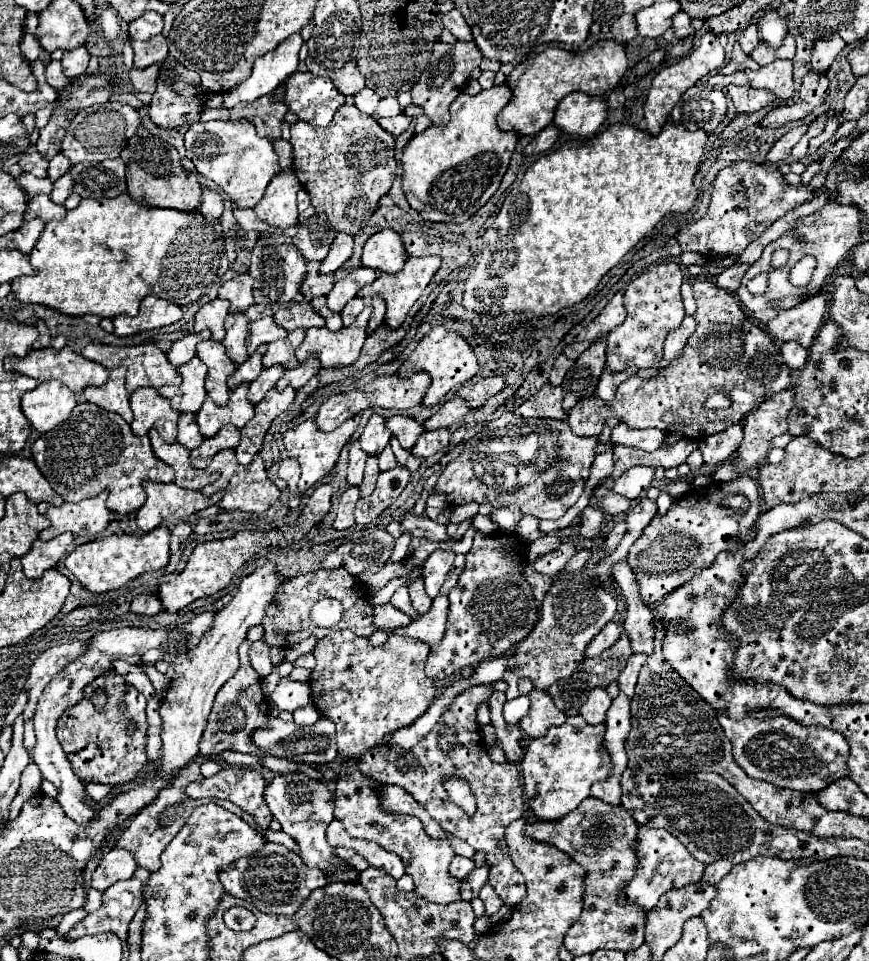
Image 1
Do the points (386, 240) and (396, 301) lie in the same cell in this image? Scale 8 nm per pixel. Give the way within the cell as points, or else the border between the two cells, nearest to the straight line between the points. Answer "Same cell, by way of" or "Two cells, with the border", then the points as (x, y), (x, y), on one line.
Two cells, with the border (378, 272), (390, 274), (398, 273), (399, 271), (401, 271), (401, 269), (403, 269), (405, 261), (407, 261), (408, 257)

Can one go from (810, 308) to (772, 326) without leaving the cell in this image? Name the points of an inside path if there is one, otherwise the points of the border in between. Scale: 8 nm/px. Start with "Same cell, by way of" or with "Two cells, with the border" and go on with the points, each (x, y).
Same cell, by way of (791, 317)

